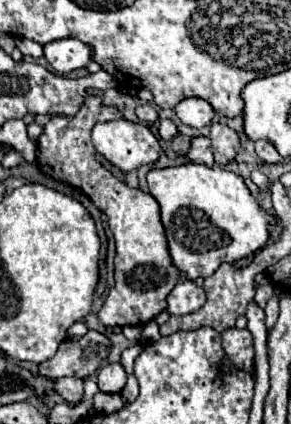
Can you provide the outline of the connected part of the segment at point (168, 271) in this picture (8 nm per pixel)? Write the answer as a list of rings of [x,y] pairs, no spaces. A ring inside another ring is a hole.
[[[96,96],[86,98],[80,112],[72,118],[54,116],[44,126],[38,138],[38,164],[42,172],[54,180],[64,180],[80,188],[98,210],[106,212],[110,230],[116,240],[114,258],[114,286],[110,288],[104,306],[98,312],[98,320],[104,326],[128,326],[154,320],[162,310],[166,310],[166,296],[180,280],[178,268],[170,262],[170,250],[166,242],[166,232],[160,220],[160,206],[138,188],[130,188],[116,176],[106,176],[106,172],[96,172],[96,148],[92,146],[90,132],[96,124]]]

